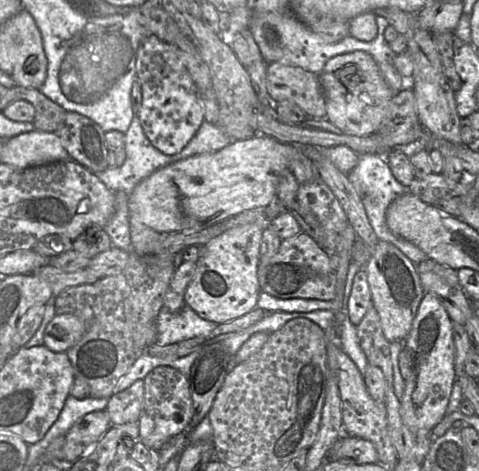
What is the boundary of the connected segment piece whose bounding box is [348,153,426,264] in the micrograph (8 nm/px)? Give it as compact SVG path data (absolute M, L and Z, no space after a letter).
M374 154L359 155L357 166L348 174L349 181L360 195L369 223L377 238L387 241L401 250L412 262L418 264L426 259L426 255L413 243L395 236L387 226L386 211L390 203L397 197L408 191L392 174L388 161L385 157Z

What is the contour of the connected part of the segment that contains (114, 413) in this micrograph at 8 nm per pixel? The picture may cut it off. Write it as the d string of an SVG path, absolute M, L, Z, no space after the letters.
M138 380L126 390L113 394L105 410L112 426L137 422L144 402L144 380Z

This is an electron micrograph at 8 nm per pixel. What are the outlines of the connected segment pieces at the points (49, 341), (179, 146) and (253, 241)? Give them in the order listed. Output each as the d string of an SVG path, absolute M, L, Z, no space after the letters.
M56 315L44 330L43 345L53 352L67 352L81 340L85 331L85 325L79 317Z
M147 35L139 45L136 60L136 81L141 86L138 117L151 144L167 155L181 152L204 122L204 104L175 48L156 35Z
M265 225L237 226L202 247L195 275L184 296L186 304L201 318L220 325L242 317L258 307L261 292L258 268L264 229Z

